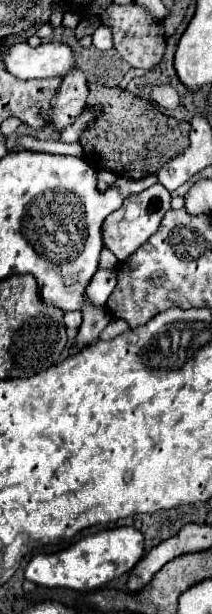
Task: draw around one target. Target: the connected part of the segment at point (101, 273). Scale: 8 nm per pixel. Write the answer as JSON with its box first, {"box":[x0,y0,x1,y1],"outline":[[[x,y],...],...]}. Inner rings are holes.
{"box":[86,266,116,306],"outline":[[[112,266],[112,268],[100,268],[94,274],[92,282],[88,284],[88,288],[86,288],[88,294],[86,296],[88,296],[88,300],[92,304],[102,306],[110,298],[114,286],[116,286],[116,266]]]}

